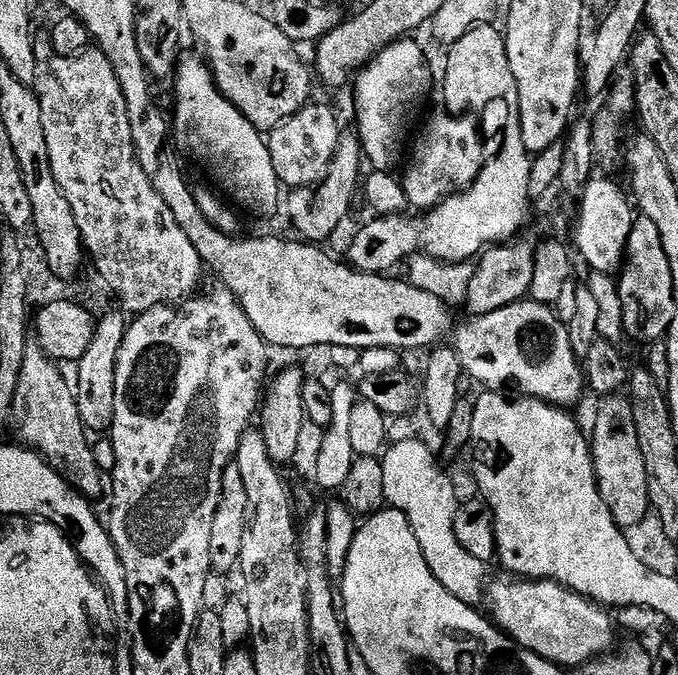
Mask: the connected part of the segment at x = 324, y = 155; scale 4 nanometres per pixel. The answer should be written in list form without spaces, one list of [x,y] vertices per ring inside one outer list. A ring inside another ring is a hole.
[[[314,104],[301,108],[290,119],[273,128],[266,140],[274,170],[281,185],[288,190],[305,188],[324,177],[342,135],[335,114],[324,104]]]

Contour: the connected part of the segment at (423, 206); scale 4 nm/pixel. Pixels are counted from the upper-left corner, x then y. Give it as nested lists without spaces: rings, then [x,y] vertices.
[[[435,114],[429,115],[428,125],[424,128],[424,133],[420,136],[420,141],[416,144],[416,149],[411,150],[410,155],[407,157],[406,166],[408,164],[408,169],[405,170],[404,176],[402,175],[402,183],[404,185],[404,198],[409,205],[412,204],[416,207],[416,210],[431,210],[439,206],[445,199],[450,196],[457,195],[464,191],[464,189],[469,188],[471,184],[475,182],[478,178],[478,174],[482,170],[483,166],[480,164],[480,144],[476,137],[476,128],[473,127],[472,121],[467,118],[463,120],[448,120],[448,117],[437,117]]]

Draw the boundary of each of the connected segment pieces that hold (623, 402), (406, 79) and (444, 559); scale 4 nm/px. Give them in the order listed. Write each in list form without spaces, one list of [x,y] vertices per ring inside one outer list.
[[[622,394],[603,397],[596,412],[594,428],[590,430],[592,465],[596,471],[596,485],[618,527],[627,529],[638,525],[650,515],[650,486],[646,478],[646,458],[642,458],[642,446],[638,440],[637,427],[634,424],[634,412],[631,401]]]
[[[405,38],[395,40],[389,48],[383,48],[375,60],[369,62],[365,68],[355,77],[354,89],[356,88],[356,114],[358,116],[357,133],[360,137],[360,145],[364,151],[367,163],[371,163],[371,169],[378,172],[392,172],[403,161],[404,152],[402,144],[408,137],[410,124],[415,120],[420,108],[419,100],[428,96],[428,87],[432,80],[428,77],[428,60],[424,52],[415,44],[415,39]]]
[[[400,440],[390,448],[382,456],[387,503],[406,514],[434,578],[438,578],[454,598],[473,606],[479,605],[479,600],[481,603],[486,596],[486,564],[467,552],[462,542],[458,542],[458,534],[454,534],[458,499],[451,478],[440,469],[435,454],[420,440]]]

